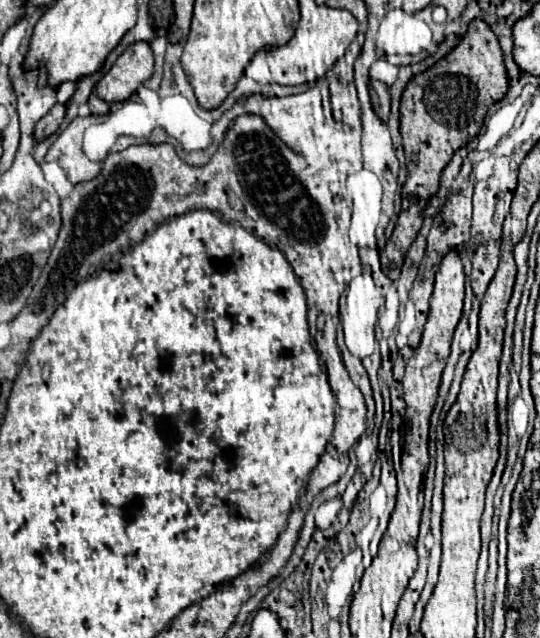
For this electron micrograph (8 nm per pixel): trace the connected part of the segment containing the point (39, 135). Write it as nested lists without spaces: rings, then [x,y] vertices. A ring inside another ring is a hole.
[[[56,103],[56,107],[52,107],[52,111],[40,119],[40,123],[36,125],[36,139],[46,139],[50,135],[54,135],[64,119],[64,111],[66,111],[66,103]]]

